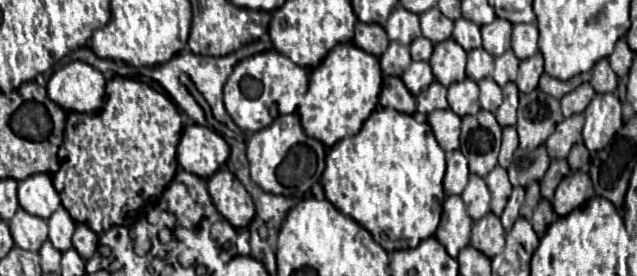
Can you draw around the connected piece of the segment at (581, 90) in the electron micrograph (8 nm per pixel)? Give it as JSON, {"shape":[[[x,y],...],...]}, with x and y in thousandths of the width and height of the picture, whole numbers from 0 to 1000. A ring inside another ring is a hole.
{"shape":[[[914,297],[904,326],[892,333],[879,377],[882,377],[882,413],[885,420],[895,420],[895,413],[904,413],[904,406],[917,406],[917,391],[926,377],[926,355],[932,348],[932,319],[926,312],[926,297]]]}

